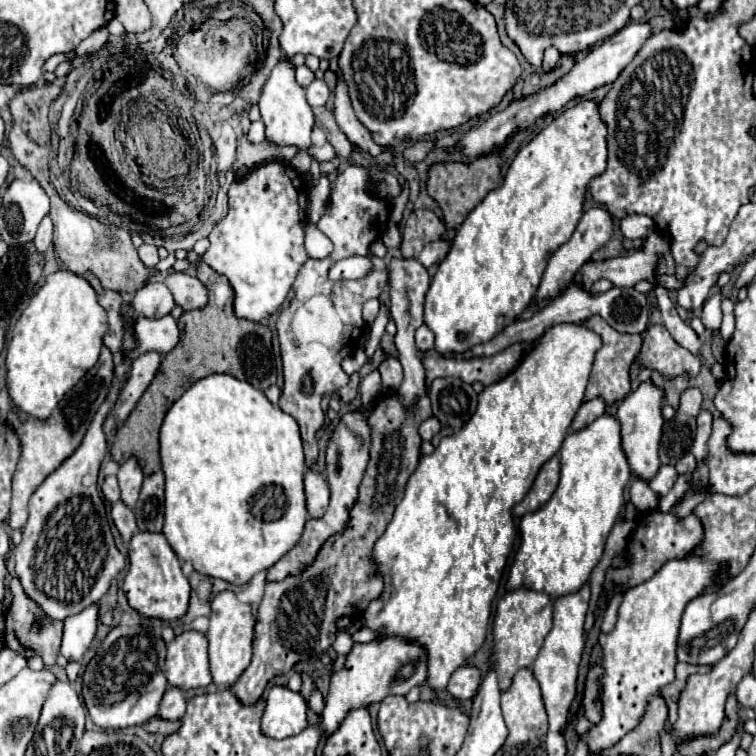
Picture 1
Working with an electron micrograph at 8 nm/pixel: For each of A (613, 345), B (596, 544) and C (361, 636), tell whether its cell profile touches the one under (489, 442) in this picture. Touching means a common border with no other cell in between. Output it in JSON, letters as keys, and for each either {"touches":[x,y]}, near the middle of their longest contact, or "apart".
{"A":{"touches":[594,356]},"B":{"touches":[563,441]},"C":{"touches":[374,628]}}

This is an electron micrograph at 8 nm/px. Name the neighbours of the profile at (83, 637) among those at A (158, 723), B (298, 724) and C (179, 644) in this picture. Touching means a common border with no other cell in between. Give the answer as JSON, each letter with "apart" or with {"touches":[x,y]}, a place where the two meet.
{"A":"apart","B":"apart","C":"apart"}

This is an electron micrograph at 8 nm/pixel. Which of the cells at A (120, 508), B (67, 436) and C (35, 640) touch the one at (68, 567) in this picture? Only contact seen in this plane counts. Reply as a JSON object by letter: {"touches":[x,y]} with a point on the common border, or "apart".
{"A":{"touches":[109,514]},"B":{"touches":[74,450]},"C":{"touches":[35,601]}}

